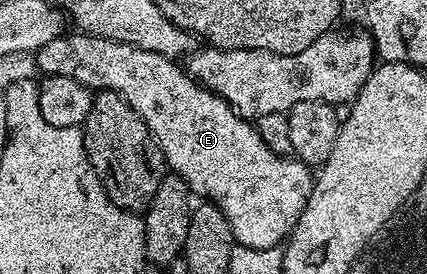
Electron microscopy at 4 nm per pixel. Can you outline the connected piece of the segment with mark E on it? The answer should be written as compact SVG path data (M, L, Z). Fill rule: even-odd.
M83 32L59 34L50 44L42 44L42 48L35 51L35 58L41 75L70 76L70 80L78 80L78 84L93 92L109 90L122 96L150 128L164 154L167 169L178 175L195 197L197 194L197 199L212 202L221 210L226 220L230 220L230 228L240 246L275 250L292 233L312 195L313 171L295 157L271 150L249 119L241 118L225 98L201 86L179 61L158 52L146 52L146 48L134 44L122 44Z

